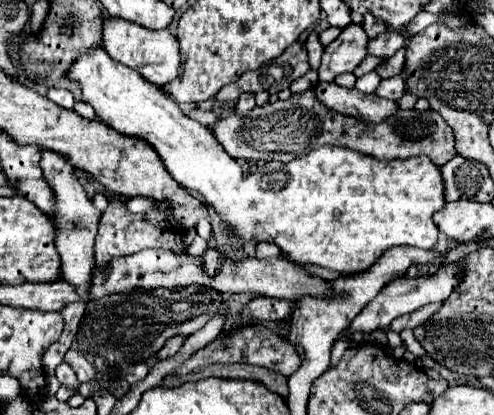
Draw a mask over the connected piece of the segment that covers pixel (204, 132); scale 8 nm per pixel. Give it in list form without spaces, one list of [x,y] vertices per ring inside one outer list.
[[[103,48],[81,56],[81,60],[73,64],[69,78],[83,86],[83,100],[95,108],[97,116],[105,124],[123,136],[145,140],[157,152],[173,180],[187,190],[199,192],[223,220],[225,230],[237,236],[241,242],[273,242],[295,264],[315,264],[345,274],[359,274],[369,270],[393,246],[415,246],[429,250],[439,240],[433,214],[445,206],[445,198],[439,168],[427,156],[385,162],[373,160],[371,156],[361,156],[361,152],[347,148],[321,146],[287,164],[269,162],[265,174],[253,172],[245,178],[241,166],[221,148],[221,144],[217,144],[217,140],[213,140],[213,134],[207,126],[185,116],[163,90],[143,80],[143,76],[131,68],[121,68],[121,64],[113,62]]]

